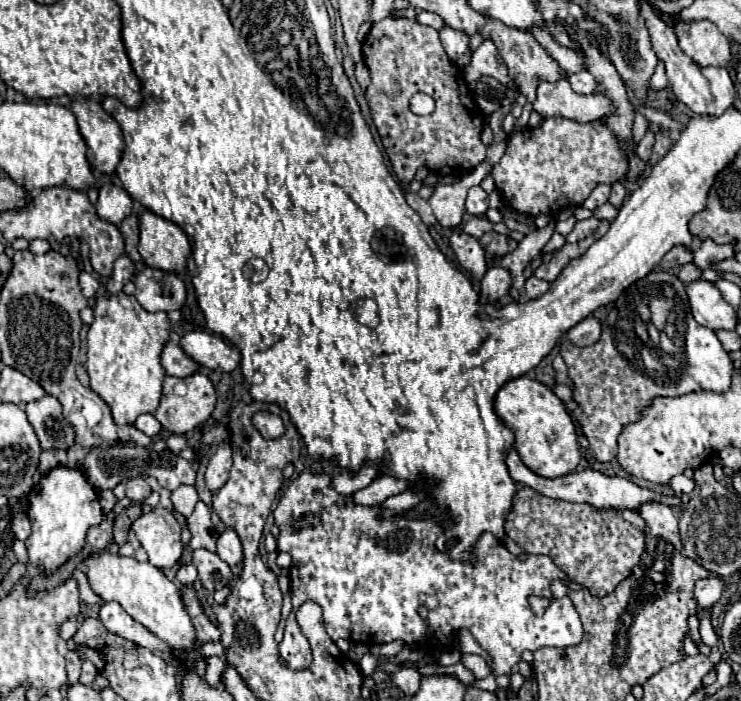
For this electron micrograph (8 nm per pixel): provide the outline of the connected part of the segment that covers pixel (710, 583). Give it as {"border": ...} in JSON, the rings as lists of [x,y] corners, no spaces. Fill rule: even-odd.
{"border":[[[711,576],[711,578],[705,578],[705,580],[697,580],[693,594],[695,594],[695,600],[697,600],[699,608],[709,610],[709,608],[713,608],[719,602],[721,592],[723,592],[721,578]]]}

